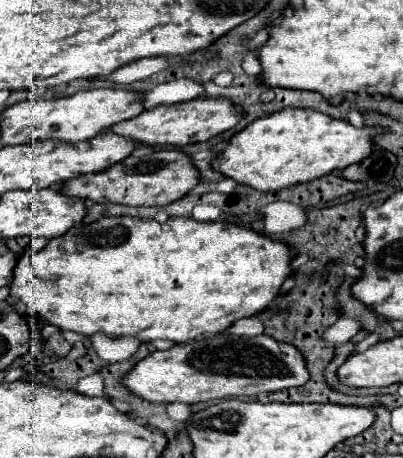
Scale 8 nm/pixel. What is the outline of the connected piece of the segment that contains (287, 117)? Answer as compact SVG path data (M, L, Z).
M285 108L257 118L233 134L227 148L211 162L211 168L237 184L251 186L259 192L275 192L365 160L371 154L373 136L375 128L355 128L349 122L315 110Z

